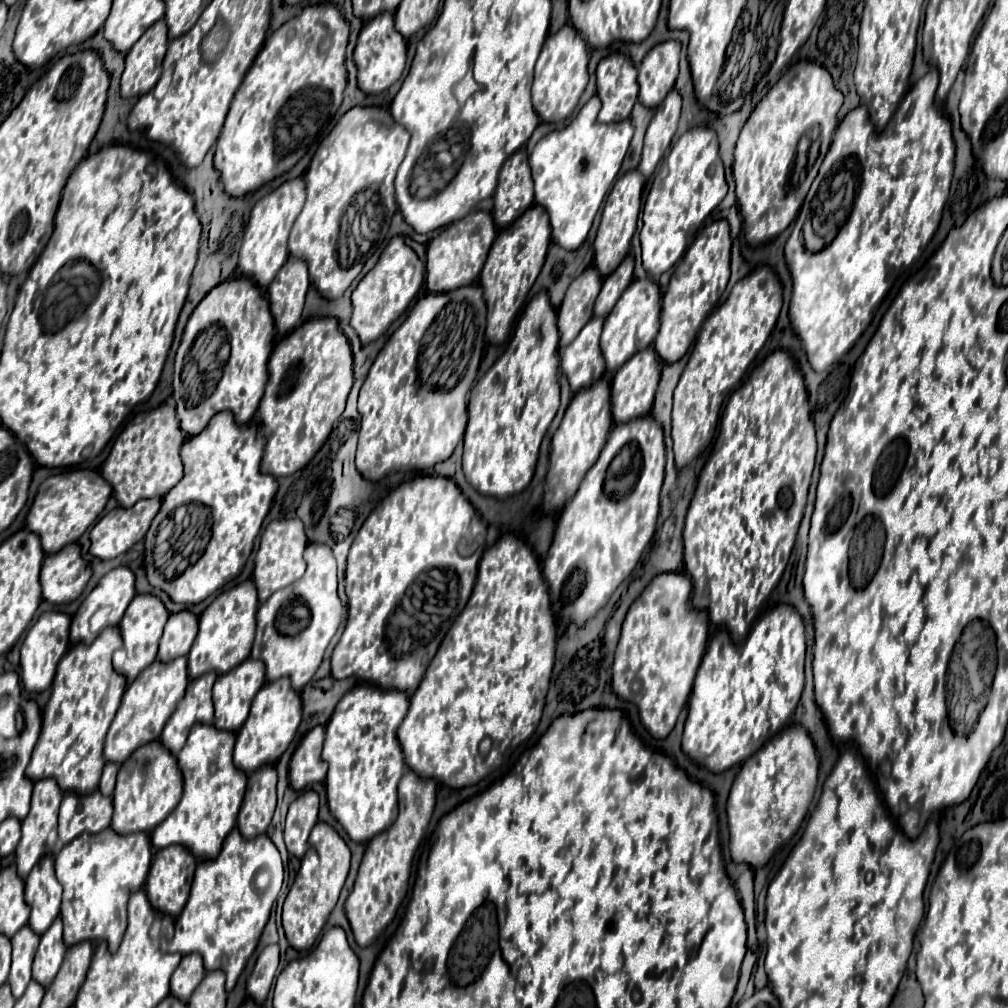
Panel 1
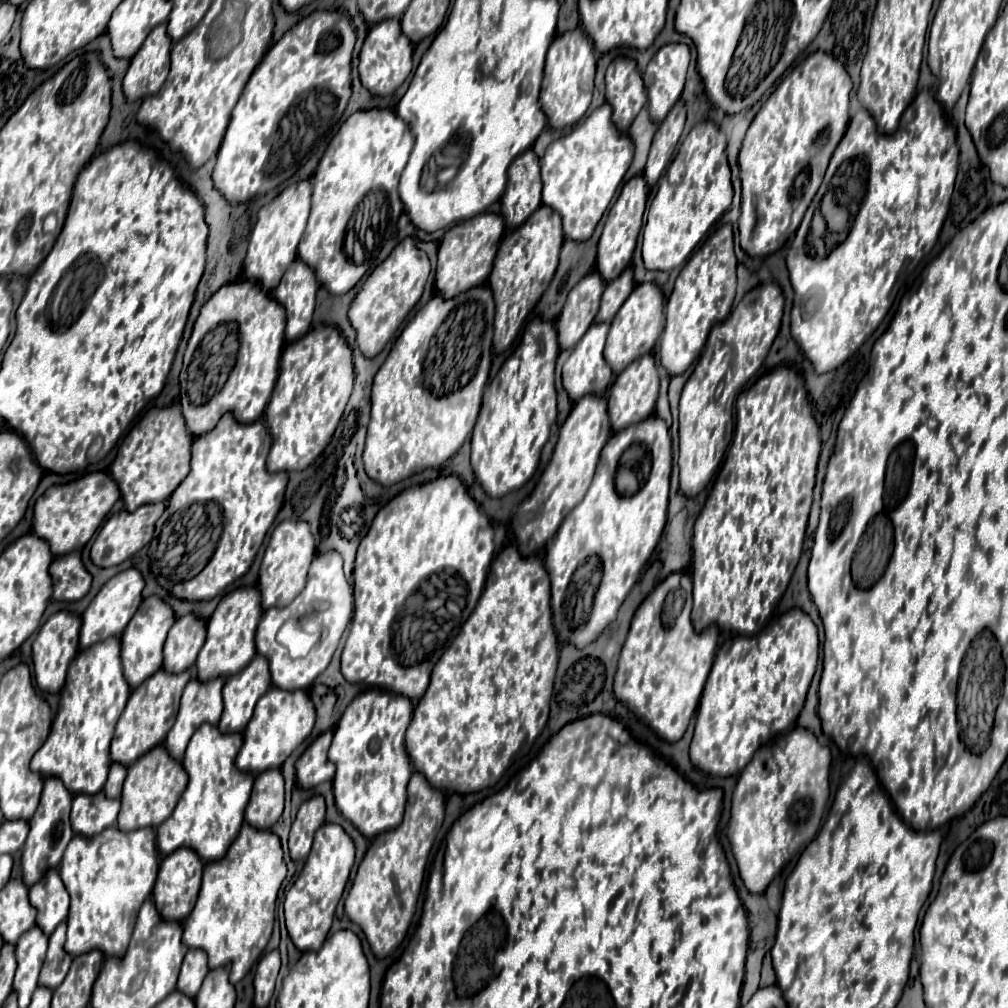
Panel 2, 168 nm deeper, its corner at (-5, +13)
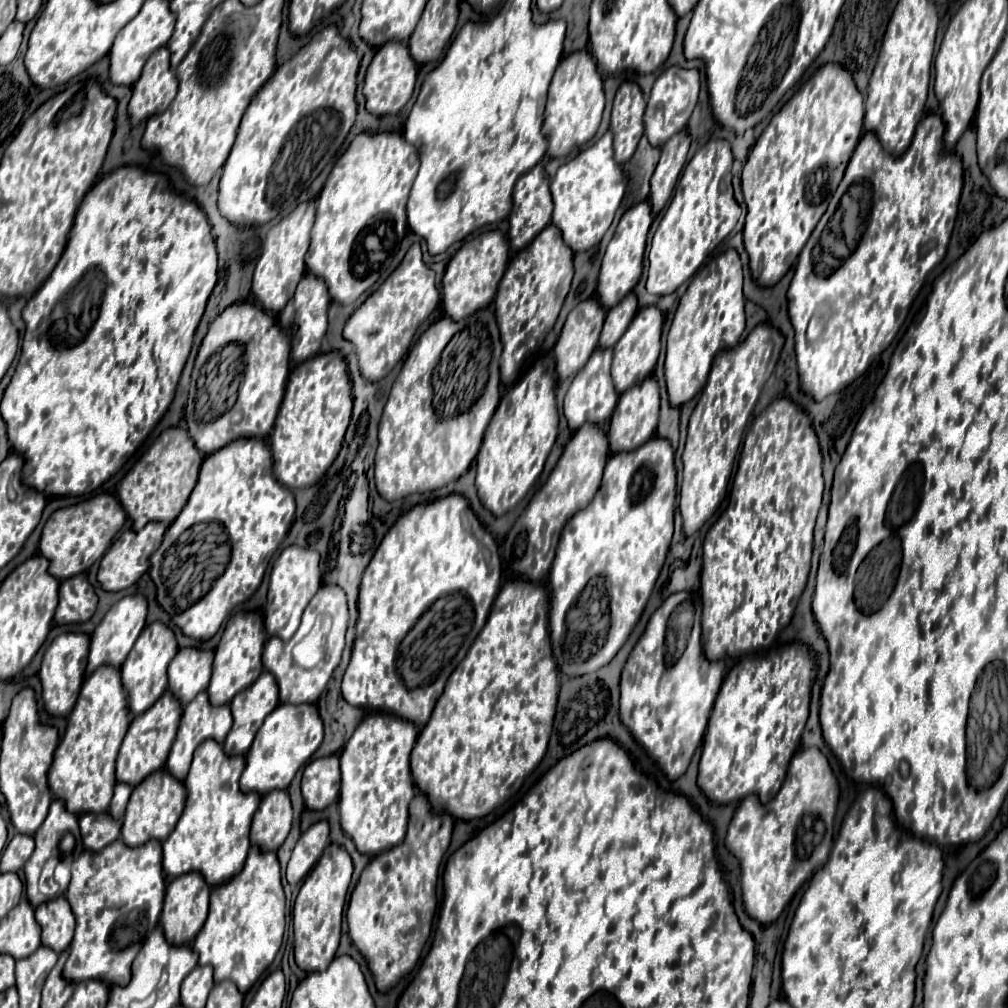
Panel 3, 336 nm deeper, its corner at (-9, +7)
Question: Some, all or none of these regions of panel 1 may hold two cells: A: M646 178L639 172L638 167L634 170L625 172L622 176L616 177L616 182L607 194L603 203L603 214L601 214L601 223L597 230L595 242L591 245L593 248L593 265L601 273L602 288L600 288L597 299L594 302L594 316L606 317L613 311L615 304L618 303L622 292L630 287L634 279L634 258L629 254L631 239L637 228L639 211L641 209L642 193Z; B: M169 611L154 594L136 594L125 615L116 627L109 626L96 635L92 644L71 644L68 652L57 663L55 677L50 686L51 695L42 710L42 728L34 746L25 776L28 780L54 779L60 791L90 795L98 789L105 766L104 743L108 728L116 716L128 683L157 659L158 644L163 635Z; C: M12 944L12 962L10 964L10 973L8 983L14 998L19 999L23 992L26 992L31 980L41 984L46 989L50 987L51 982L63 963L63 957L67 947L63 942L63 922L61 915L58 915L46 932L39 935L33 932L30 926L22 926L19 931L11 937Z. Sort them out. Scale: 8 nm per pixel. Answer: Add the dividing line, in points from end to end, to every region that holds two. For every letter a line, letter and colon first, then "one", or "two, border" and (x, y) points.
A: two, border (628, 253), (612, 272), (603, 278)
B: two, border (118, 626), (121, 643), (112, 654), (111, 663), (128, 682)
C: two, border (40, 935), (31, 962), (32, 978)

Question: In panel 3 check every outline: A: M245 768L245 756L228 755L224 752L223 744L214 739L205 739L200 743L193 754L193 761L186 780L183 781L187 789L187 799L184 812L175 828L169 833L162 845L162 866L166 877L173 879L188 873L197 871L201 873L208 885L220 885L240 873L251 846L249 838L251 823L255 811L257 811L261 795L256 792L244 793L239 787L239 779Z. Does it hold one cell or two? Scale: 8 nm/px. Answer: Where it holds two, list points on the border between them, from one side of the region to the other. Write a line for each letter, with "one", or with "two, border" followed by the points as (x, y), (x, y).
A: one

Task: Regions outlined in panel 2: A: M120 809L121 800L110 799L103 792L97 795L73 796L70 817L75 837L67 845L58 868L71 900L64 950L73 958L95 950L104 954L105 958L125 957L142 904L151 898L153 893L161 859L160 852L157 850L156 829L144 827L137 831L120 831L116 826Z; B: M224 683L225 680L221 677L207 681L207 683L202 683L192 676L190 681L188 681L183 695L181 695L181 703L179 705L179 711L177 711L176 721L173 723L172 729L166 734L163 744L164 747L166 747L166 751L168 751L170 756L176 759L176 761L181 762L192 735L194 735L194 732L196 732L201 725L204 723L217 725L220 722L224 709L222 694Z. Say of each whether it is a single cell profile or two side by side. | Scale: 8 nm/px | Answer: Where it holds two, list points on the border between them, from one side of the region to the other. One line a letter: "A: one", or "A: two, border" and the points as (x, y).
A: two, border (115, 825), (108, 826), (91, 837), (84, 837), (81, 834), (75, 835)
B: one

